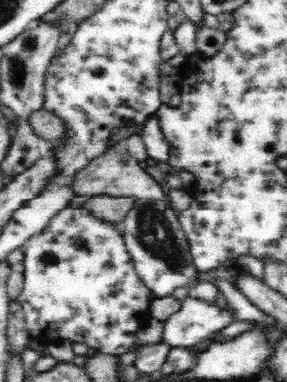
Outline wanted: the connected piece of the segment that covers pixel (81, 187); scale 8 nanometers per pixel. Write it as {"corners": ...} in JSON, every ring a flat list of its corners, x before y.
{"corners":[[124,141,110,144,102,155,94,157,92,161,88,161,89,165,73,176,71,186,73,195,75,197,108,195,134,199,167,199,167,190,157,183,146,170,142,169,138,162,128,153]]}

